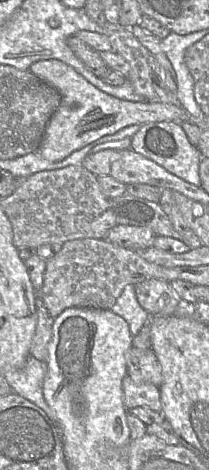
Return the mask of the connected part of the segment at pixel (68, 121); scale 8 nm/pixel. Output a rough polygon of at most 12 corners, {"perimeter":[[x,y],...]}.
{"perimeter":[[58,59],[29,70],[60,105],[50,162],[130,125],[187,120],[181,105],[118,99]]}

